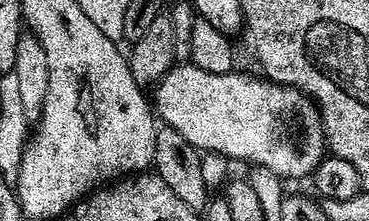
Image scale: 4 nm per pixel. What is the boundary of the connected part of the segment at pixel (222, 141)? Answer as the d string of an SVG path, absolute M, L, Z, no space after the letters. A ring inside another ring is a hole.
M182 62L158 81L153 92L152 107L165 127L188 138L192 147L226 156L230 162L243 160L289 181L309 177L327 155L322 114L299 88L273 84L258 74L245 76L241 70L208 74Z

